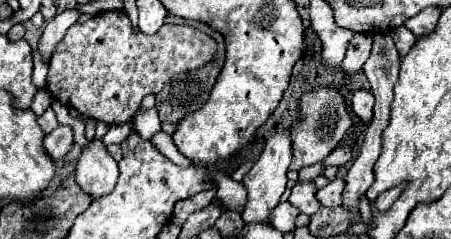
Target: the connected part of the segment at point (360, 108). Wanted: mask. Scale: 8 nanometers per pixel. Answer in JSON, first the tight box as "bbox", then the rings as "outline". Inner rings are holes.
{"bbox":[352,91,374,121],"outline":[[[354,91],[352,95],[352,111],[362,119],[362,121],[370,121],[372,119],[372,107],[374,107],[374,95],[370,91]]]}

